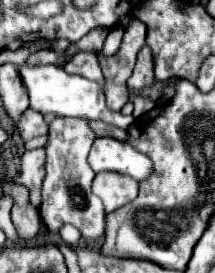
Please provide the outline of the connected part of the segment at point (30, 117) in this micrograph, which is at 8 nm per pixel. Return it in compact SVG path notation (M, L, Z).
M27 109L23 115L21 115L21 121L19 121L19 133L25 141L33 139L33 137L39 137L39 135L45 135L49 131L49 123L47 119L33 111L33 109Z

